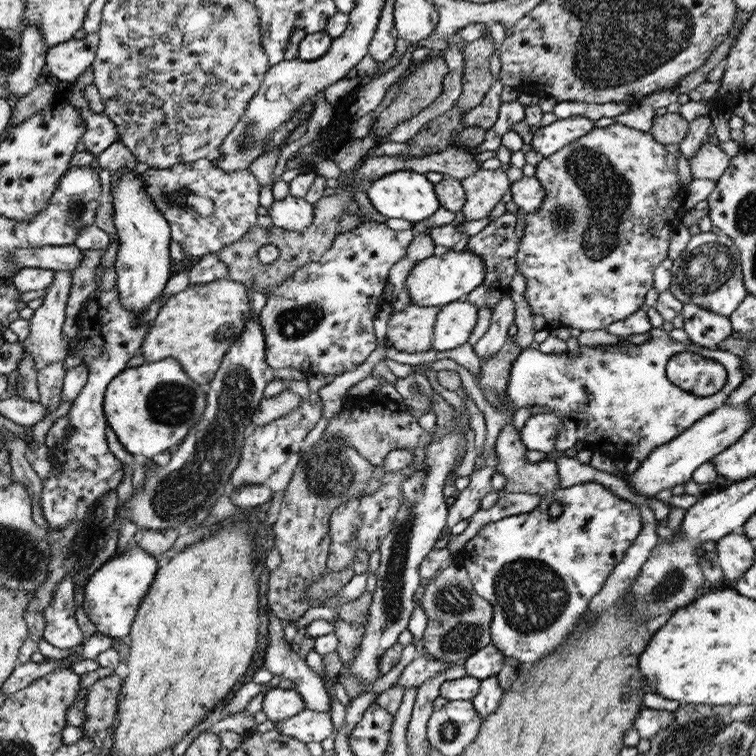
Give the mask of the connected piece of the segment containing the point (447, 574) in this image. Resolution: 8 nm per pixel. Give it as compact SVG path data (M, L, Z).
M447 563L433 582L426 585L421 600L428 617L428 626L423 636L424 650L438 660L464 662L481 648L491 644L490 624L494 608L492 604L474 591L469 575L459 563Z

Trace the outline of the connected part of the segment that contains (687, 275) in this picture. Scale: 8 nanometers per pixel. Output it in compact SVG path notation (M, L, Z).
M700 231L692 235L686 249L673 260L671 275L669 291L674 298L682 304L698 304L722 316L729 317L749 295L743 281L740 251L734 241L722 232Z

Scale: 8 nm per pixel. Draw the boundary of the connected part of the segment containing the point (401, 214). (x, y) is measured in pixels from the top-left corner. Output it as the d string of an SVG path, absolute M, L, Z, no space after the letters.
M406 169L394 171L371 182L367 195L380 215L388 219L407 220L411 224L427 220L441 207L436 196L435 184L428 180L426 174Z

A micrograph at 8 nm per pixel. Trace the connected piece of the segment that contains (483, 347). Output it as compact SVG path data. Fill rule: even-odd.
M507 293L491 310L491 321L487 332L474 344L476 355L482 359L492 357L503 348L513 331L515 302Z

